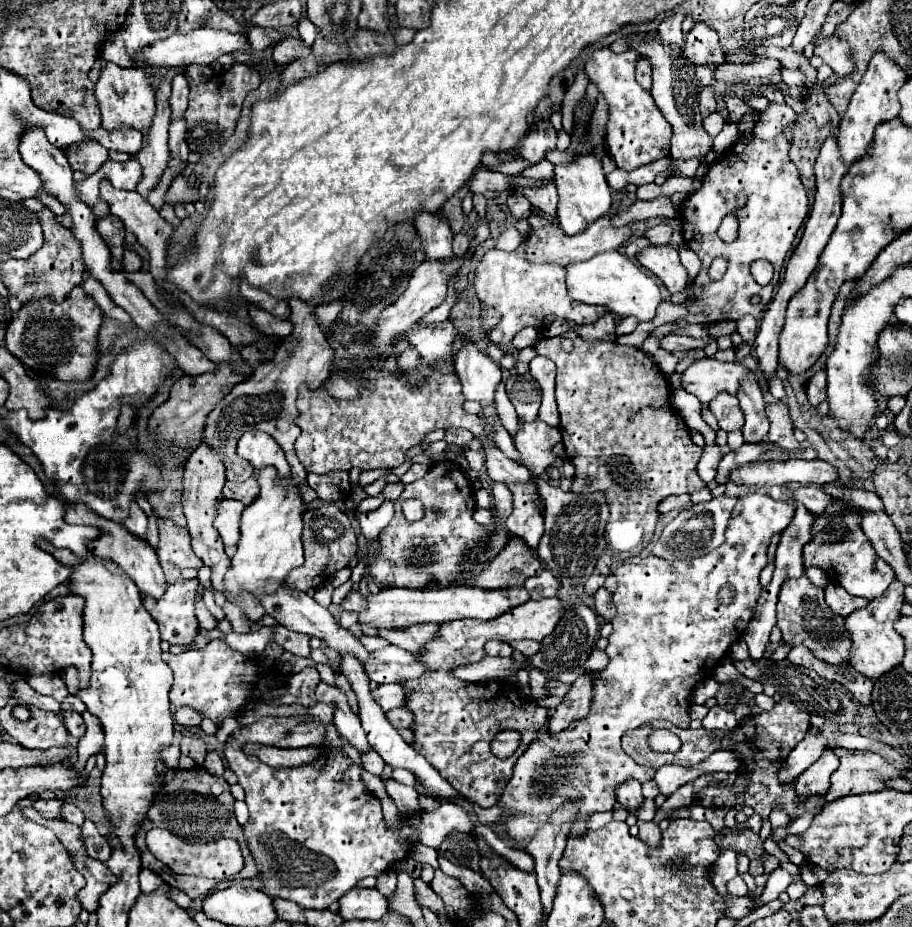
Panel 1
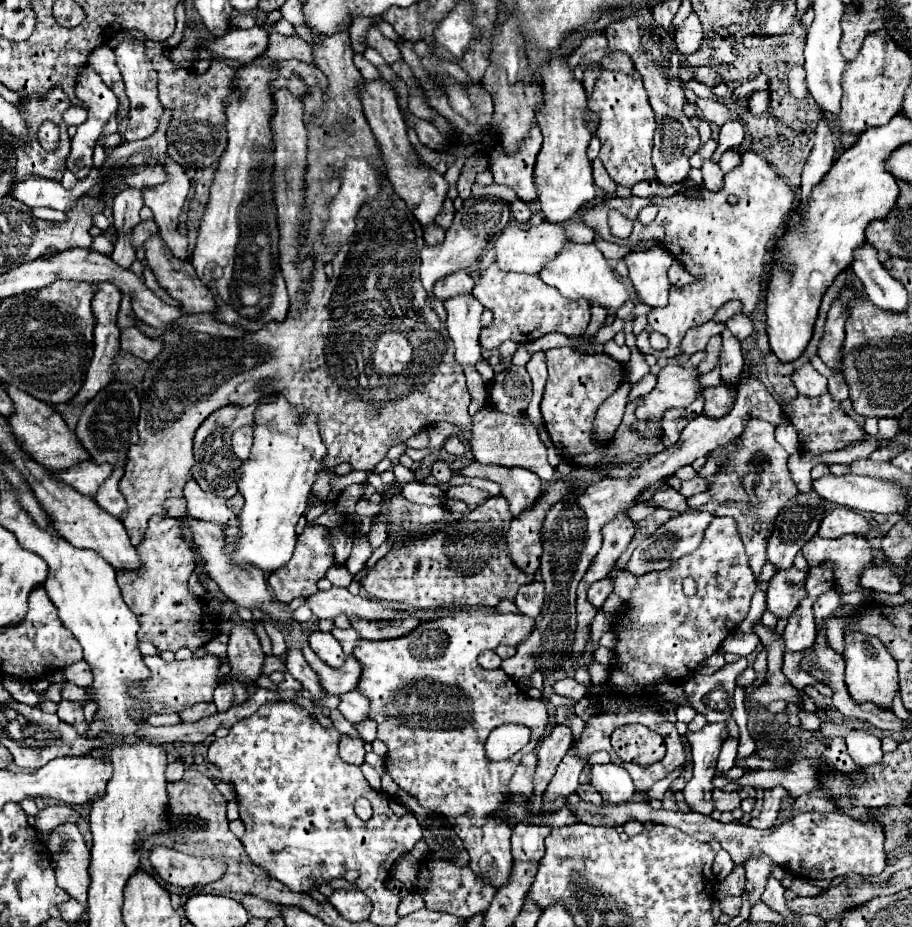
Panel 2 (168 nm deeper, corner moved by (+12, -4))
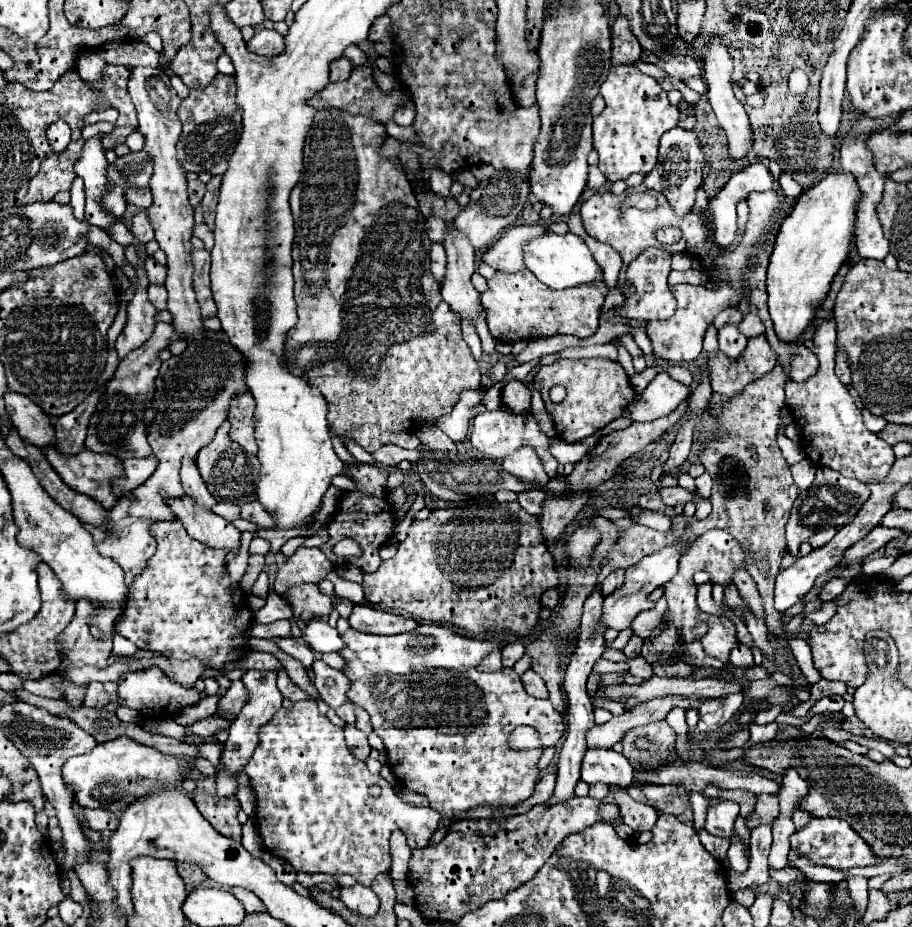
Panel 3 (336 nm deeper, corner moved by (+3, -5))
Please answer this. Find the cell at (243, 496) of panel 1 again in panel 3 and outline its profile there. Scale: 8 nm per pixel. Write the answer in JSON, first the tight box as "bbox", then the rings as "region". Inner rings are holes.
{"bbox":[241,501,273,529],"region":[[[251,501],[251,503],[245,503],[241,507],[241,517],[259,525],[259,527],[265,527],[265,529],[271,529],[273,527],[273,521],[269,521],[269,513],[265,513],[265,509],[261,507],[259,501]]]}

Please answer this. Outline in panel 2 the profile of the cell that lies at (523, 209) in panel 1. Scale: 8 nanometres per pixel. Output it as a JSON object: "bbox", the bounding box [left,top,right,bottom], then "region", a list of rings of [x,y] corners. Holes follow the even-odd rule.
{"bbox":[510,200,530,222],"region":[[[514,200],[514,202],[510,204],[510,210],[512,210],[512,216],[514,216],[516,222],[528,222],[528,220],[530,220],[530,208],[528,208],[526,202]]]}

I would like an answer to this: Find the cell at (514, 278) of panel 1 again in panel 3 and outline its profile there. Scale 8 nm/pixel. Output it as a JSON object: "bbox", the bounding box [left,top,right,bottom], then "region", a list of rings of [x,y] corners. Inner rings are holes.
{"bbox":[481,271,607,341],"region":[[[497,271],[493,279],[489,279],[489,289],[481,293],[481,303],[487,309],[487,325],[495,339],[501,341],[517,341],[517,339],[537,339],[537,337],[551,337],[557,333],[575,335],[575,337],[591,337],[599,325],[599,309],[605,301],[607,287],[601,281],[597,285],[579,285],[565,291],[553,291],[545,283],[541,283],[531,271],[523,273],[503,273]]]}

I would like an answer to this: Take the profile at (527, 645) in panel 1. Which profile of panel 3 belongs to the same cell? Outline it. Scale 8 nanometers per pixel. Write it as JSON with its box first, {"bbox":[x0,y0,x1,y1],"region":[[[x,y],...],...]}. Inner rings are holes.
{"bbox":[501,641,525,667],"region":[[[517,641],[517,643],[507,645],[501,653],[503,653],[503,667],[513,667],[513,665],[523,657],[525,645],[523,645],[521,641]]]}

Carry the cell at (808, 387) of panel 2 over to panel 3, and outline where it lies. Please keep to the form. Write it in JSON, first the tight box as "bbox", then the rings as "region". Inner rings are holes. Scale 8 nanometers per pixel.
{"bbox":[791,345,819,381],"region":[[[799,345],[797,355],[791,359],[791,379],[807,381],[809,377],[813,377],[817,373],[817,367],[819,367],[817,357],[805,345]]]}

